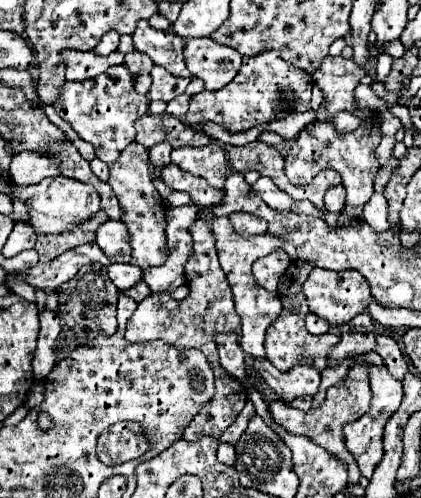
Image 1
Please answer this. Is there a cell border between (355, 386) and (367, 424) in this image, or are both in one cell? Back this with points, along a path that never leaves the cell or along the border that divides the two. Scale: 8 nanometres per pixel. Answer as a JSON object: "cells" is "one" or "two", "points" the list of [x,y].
{"cells":"two","points":[[361,476],[356,460],[346,449],[343,428],[346,423],[357,421],[370,410],[372,391],[370,391],[369,386],[368,365]]}

